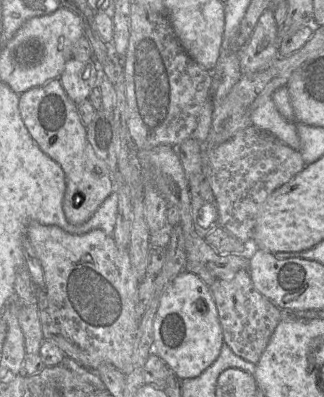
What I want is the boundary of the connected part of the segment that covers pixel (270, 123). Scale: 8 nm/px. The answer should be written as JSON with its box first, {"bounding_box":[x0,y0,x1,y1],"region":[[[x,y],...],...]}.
{"bounding_box":[251,97,300,151],"region":[[[272,97],[267,98],[252,112],[251,125],[272,134],[292,149],[299,151],[300,139],[296,127],[282,117]]]}

